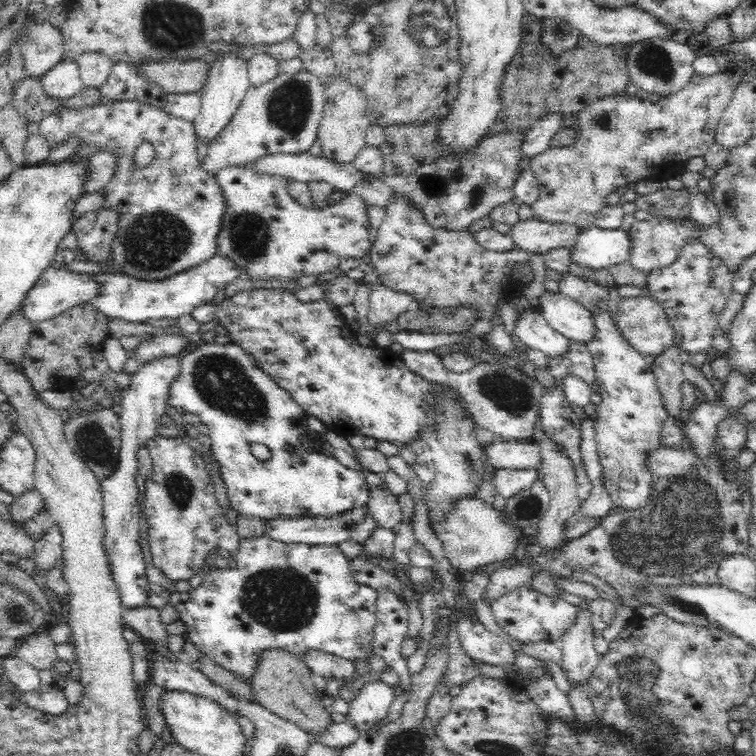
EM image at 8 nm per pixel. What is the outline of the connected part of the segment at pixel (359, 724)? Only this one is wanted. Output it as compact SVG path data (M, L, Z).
M384 682L365 683L355 692L356 698L349 704L348 721L359 733L372 730L386 718L397 694L398 689L391 688Z

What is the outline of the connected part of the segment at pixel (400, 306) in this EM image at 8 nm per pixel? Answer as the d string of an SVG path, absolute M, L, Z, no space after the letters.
M382 282L374 283L374 286L370 286L369 289L370 308L366 320L375 329L394 322L400 317L400 314L409 310L409 307L414 304L412 297L392 291Z

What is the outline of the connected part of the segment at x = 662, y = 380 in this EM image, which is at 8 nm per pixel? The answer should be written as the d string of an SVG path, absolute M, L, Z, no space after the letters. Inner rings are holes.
M678 345L668 347L664 353L658 355L651 370L657 379L659 393L668 415L678 420L684 418L682 411L682 393L680 386L684 382L683 367L685 358Z

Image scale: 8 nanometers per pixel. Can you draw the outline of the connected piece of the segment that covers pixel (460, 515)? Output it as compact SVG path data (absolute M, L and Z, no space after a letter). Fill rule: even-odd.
M474 496L458 497L448 503L442 520L434 523L431 529L442 542L444 554L451 566L460 572L474 573L481 566L507 560L514 554L522 538L516 528L512 529L508 522L501 518L492 504Z

